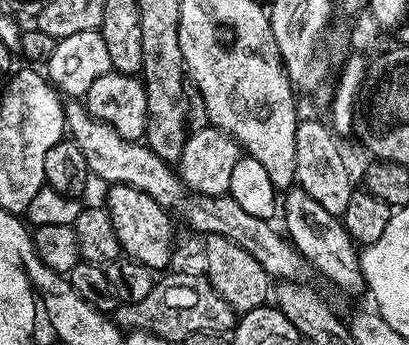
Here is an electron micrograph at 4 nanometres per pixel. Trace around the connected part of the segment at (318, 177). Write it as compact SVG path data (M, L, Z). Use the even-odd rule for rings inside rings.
M302 118L297 124L295 135L295 183L302 187L327 213L341 216L347 209L355 190L353 179L349 176L349 167L341 156L338 136L328 122L320 123L317 119Z

